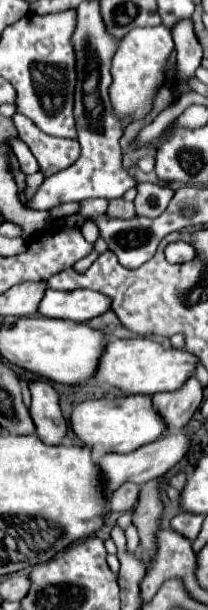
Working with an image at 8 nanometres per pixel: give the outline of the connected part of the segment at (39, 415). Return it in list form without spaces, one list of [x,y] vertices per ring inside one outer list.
[[[35,380],[29,382],[31,388],[31,418],[35,422],[37,434],[45,444],[65,444],[67,438],[67,422],[63,418],[59,396],[51,388],[51,384]]]

